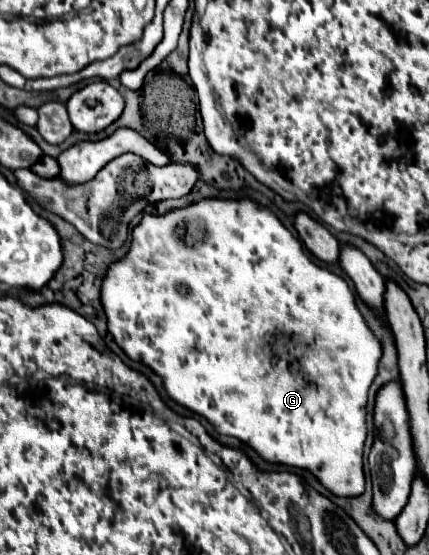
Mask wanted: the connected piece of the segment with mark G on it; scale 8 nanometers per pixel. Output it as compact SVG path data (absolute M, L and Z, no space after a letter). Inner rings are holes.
M202 199L200 203L174 209L166 215L144 215L140 225L136 225L132 231L132 247L128 255L118 263L110 265L106 273L106 279L102 283L102 305L114 341L132 361L142 361L144 365L150 365L152 371L164 379L164 387L176 403L206 417L222 435L236 437L242 443L250 445L262 459L270 463L284 463L312 471L322 481L322 485L328 487L334 495L356 497L364 491L362 449L366 441L366 395L372 379L376 377L382 347L380 341L366 327L354 303L354 295L348 283L342 277L330 273L328 269L322 269L316 263L312 263L304 253L300 241L292 237L292 233L278 221L278 217L272 211L258 207L250 199L240 199L240 201ZM276 333L286 333L292 339L292 343L286 345L284 350L292 363L304 367L304 373L300 371L292 373L288 367L290 363L278 359L274 351L269 349Z

